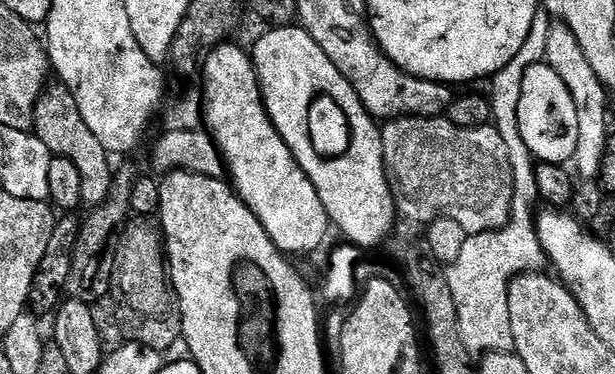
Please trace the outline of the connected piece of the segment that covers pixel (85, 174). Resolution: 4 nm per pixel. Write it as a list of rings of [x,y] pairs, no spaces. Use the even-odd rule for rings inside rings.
[[[62,83],[53,84],[44,87],[39,93],[39,101],[35,103],[34,135],[48,147],[52,156],[64,156],[73,162],[73,166],[77,166],[81,174],[81,198],[84,205],[94,206],[105,202],[113,179],[112,157],[85,124],[80,101]]]

